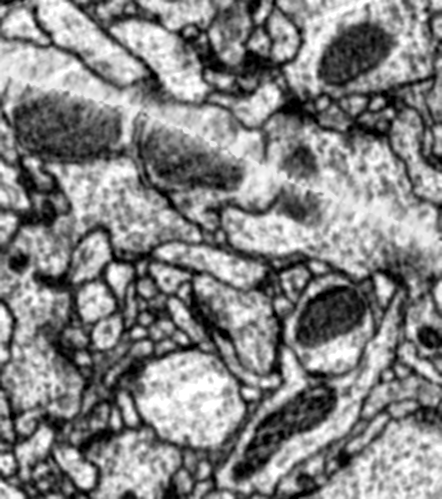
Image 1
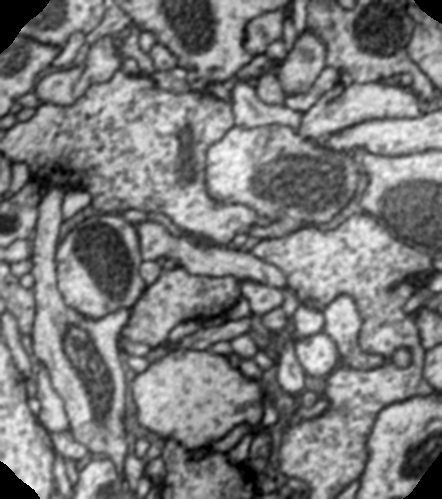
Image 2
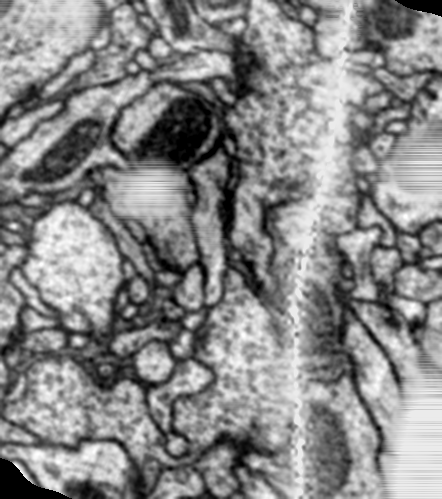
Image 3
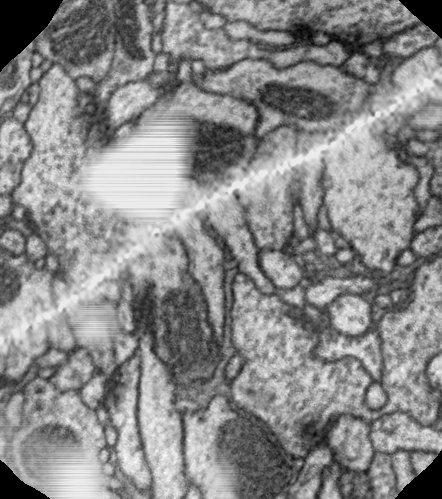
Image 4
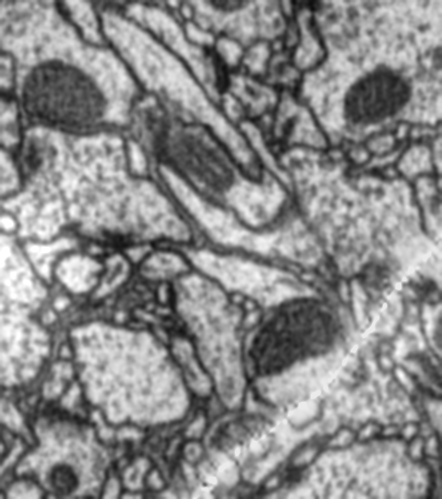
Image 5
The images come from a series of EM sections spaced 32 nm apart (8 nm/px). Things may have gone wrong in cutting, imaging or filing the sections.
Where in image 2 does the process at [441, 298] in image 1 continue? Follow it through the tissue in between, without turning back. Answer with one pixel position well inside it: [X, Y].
[19, 175]

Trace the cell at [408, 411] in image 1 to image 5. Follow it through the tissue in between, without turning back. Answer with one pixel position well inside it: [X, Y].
[372, 430]

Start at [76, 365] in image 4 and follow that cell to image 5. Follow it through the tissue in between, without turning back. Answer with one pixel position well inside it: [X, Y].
[256, 59]

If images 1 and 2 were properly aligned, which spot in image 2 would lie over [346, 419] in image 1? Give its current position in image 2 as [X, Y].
[40, 339]

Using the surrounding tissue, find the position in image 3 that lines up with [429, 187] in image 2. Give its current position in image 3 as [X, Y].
[342, 439]

